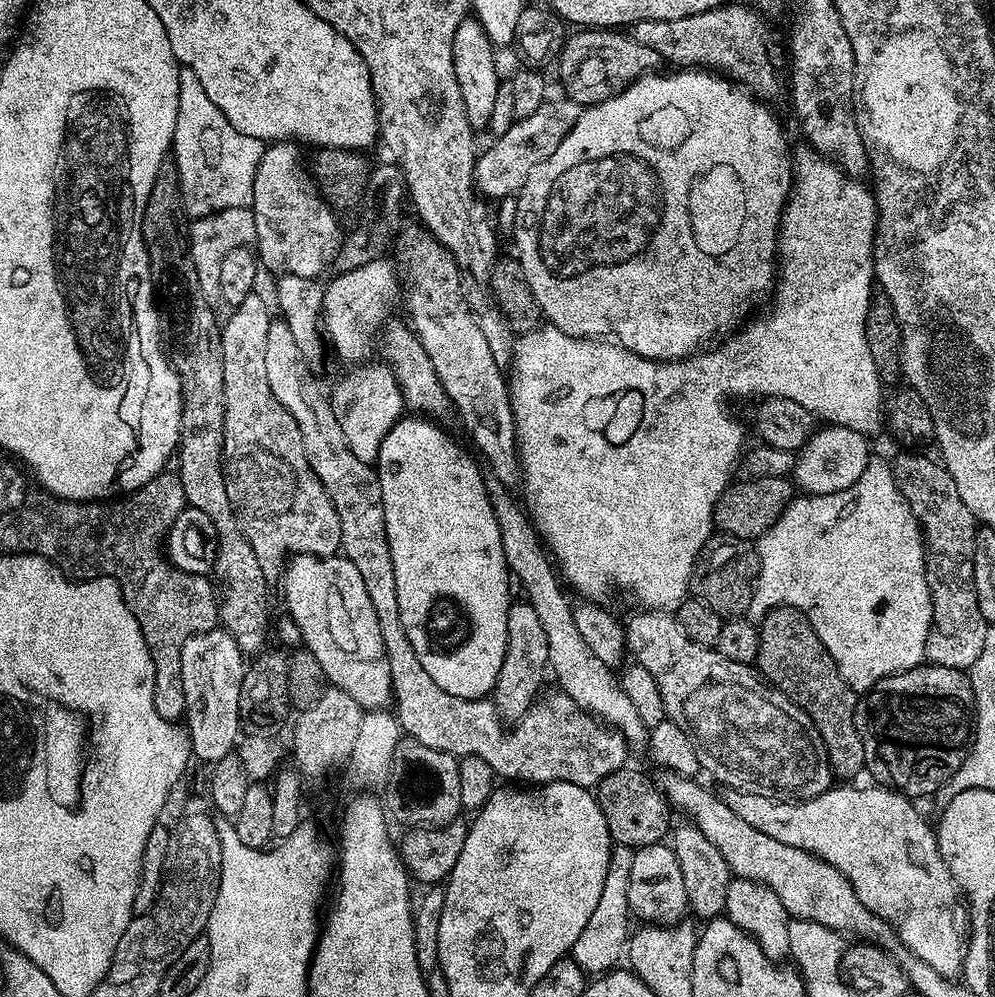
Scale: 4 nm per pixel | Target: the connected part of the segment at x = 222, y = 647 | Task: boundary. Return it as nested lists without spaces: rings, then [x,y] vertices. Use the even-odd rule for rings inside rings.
[[[223,627],[211,628],[208,632],[194,634],[186,638],[186,646],[182,646],[182,690],[184,691],[184,710],[186,713],[186,731],[190,752],[193,757],[207,762],[215,762],[233,755],[241,735],[242,719],[239,712],[239,690],[246,669],[246,656],[241,652],[238,642]]]

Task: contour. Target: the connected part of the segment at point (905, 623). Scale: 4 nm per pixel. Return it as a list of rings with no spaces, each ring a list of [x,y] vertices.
[[[876,458],[869,459],[866,470],[862,470],[862,478],[858,478],[854,486],[838,494],[822,494],[821,496],[804,494],[793,499],[786,511],[778,518],[778,522],[774,522],[774,526],[770,526],[770,530],[766,530],[766,534],[762,534],[760,539],[755,541],[754,547],[760,559],[760,578],[756,582],[754,598],[750,602],[747,615],[753,621],[759,622],[767,615],[769,608],[781,606],[797,608],[810,622],[810,626],[814,626],[814,634],[818,634],[826,650],[830,650],[830,658],[834,658],[842,678],[856,693],[867,694],[882,677],[892,676],[895,672],[905,672],[925,663],[926,638],[932,621],[932,599],[924,573],[924,534],[920,531],[920,523],[914,518],[910,506],[904,501],[904,495],[898,490],[894,482],[894,474],[887,463],[883,464]]]

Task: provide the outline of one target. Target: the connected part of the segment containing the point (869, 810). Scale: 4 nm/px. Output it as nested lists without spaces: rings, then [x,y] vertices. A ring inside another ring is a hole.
[[[833,786],[809,800],[795,798],[777,798],[728,790],[722,799],[742,818],[742,822],[754,826],[754,830],[762,830],[762,834],[770,834],[770,838],[778,838],[778,842],[786,842],[786,846],[794,846],[798,850],[814,853],[820,859],[834,866],[852,884],[853,890],[870,912],[875,912],[881,920],[887,920],[892,931],[900,938],[901,945],[911,955],[916,956],[928,966],[934,966],[938,974],[956,978],[964,971],[965,941],[960,940],[960,932],[956,929],[956,920],[952,917],[952,907],[956,904],[958,889],[952,879],[950,870],[940,853],[936,841],[935,827],[924,821],[924,816],[915,808],[913,801],[898,792],[883,786],[872,788],[839,788]]]

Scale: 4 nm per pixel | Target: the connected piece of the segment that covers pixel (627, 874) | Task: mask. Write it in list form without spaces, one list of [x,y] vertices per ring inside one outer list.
[[[628,850],[613,851],[610,858],[610,866],[606,870],[606,882],[602,886],[602,894],[598,898],[598,908],[594,914],[590,914],[590,922],[586,922],[586,927],[580,935],[581,940],[574,942],[570,958],[586,974],[603,974],[613,971],[616,964],[626,956],[626,949],[629,946],[629,933],[624,931],[628,928],[628,920],[632,916],[630,906],[630,878],[632,877],[632,867],[634,858],[632,852]]]

